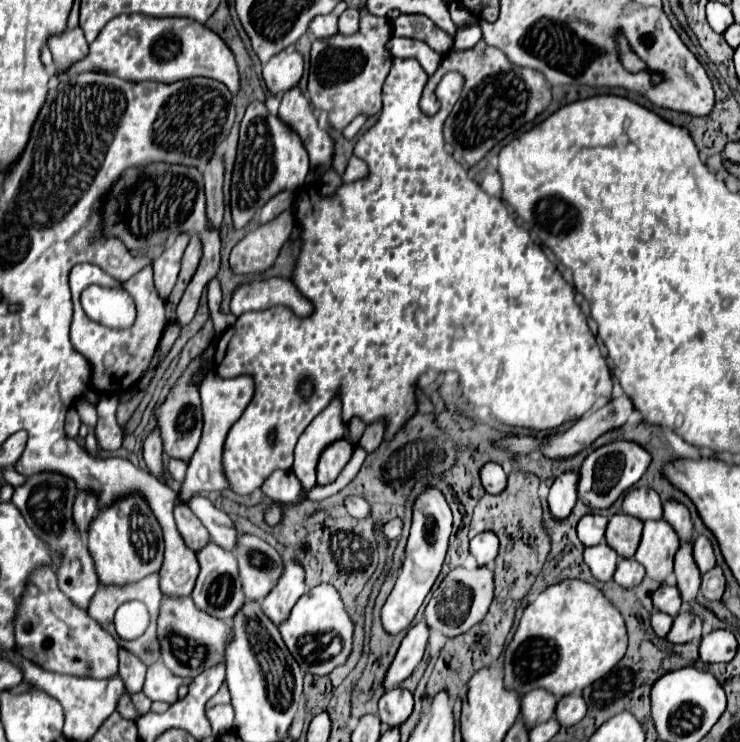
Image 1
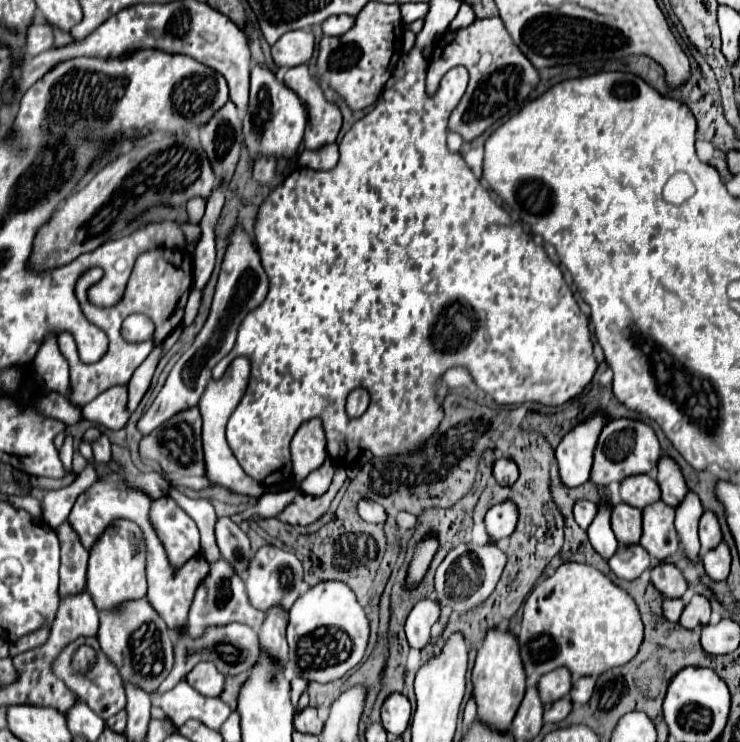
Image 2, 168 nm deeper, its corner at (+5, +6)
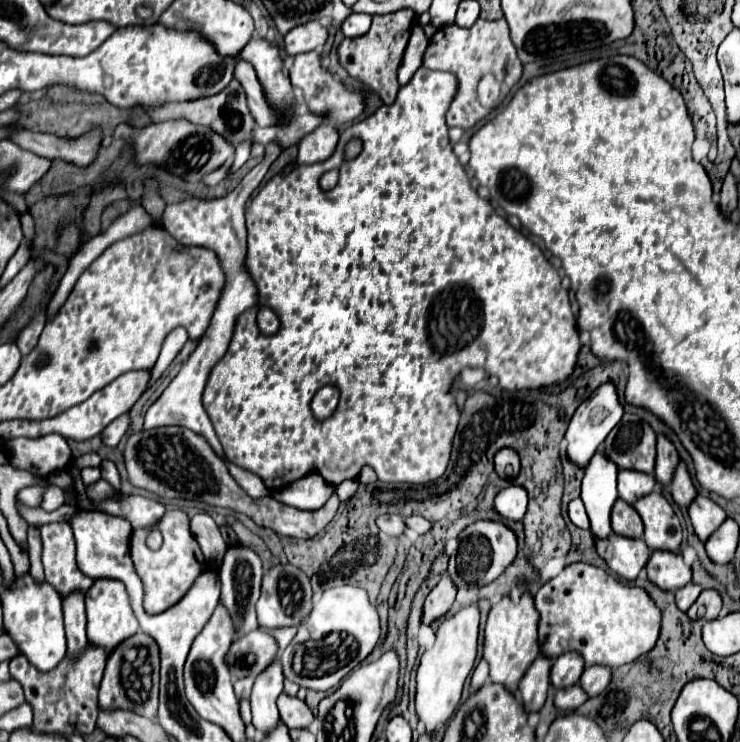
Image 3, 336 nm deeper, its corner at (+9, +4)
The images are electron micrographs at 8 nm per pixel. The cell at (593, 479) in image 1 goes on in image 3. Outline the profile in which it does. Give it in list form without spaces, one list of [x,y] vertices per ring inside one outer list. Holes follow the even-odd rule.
[[[624,414],[622,420],[606,436],[602,450],[608,460],[612,460],[620,470],[638,470],[644,474],[654,474],[656,458],[656,434],[646,420],[640,420],[636,414]]]

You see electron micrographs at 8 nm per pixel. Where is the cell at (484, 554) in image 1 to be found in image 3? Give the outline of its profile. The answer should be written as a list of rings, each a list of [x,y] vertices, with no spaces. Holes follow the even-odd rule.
[[[508,486],[508,488],[504,488],[504,490],[498,492],[498,496],[494,500],[494,510],[504,520],[518,522],[518,520],[524,518],[526,504],[528,504],[526,490],[522,486]]]

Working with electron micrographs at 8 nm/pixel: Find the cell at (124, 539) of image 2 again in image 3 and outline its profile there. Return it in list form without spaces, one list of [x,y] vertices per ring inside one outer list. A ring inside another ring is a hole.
[[[110,578],[94,580],[94,584],[86,592],[86,614],[88,614],[88,640],[92,644],[104,646],[106,652],[112,652],[122,640],[138,632],[138,620],[130,608],[130,596],[126,592],[126,586],[118,580]]]

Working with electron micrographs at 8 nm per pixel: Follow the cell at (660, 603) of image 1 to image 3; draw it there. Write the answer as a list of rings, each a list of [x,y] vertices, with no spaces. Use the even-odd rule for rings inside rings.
[[[656,550],[652,554],[652,558],[646,564],[646,572],[652,584],[670,592],[684,588],[692,578],[692,572],[684,564],[682,556],[672,552],[662,552],[662,550]]]

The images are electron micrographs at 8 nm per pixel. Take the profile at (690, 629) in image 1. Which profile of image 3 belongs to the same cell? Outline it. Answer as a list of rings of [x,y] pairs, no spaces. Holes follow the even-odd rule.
[[[702,590],[702,594],[696,598],[696,602],[688,608],[688,616],[694,622],[706,622],[718,618],[722,610],[722,598],[716,590]]]

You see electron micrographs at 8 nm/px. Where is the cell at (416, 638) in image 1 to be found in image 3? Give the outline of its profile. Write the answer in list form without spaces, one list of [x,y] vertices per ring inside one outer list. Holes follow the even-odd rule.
[[[446,578],[438,586],[434,586],[434,590],[428,594],[424,608],[422,608],[422,624],[430,626],[438,618],[446,616],[446,612],[454,604],[454,596],[456,596],[456,588],[450,578]]]

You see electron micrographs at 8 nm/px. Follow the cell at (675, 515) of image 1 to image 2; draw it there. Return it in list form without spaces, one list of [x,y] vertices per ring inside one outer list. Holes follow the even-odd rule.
[[[662,454],[658,462],[658,484],[662,490],[662,500],[670,506],[678,506],[678,502],[682,502],[686,496],[688,486],[684,482],[682,470],[668,454]]]

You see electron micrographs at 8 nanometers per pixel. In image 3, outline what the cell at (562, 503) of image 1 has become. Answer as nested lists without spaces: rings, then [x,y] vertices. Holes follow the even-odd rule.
[[[612,382],[608,384],[602,384],[600,388],[596,388],[592,392],[592,396],[588,400],[584,400],[578,410],[574,412],[570,424],[568,424],[568,430],[566,430],[566,454],[570,458],[572,464],[578,464],[580,468],[586,468],[586,464],[592,460],[592,456],[598,452],[600,444],[606,440],[606,436],[610,434],[610,430],[620,422],[624,410],[618,402],[618,394],[616,394],[616,388]]]

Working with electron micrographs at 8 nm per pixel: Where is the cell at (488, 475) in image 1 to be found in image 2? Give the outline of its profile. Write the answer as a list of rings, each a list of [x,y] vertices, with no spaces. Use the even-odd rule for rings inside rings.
[[[500,458],[494,462],[494,478],[502,486],[510,486],[518,480],[518,466],[510,458]]]

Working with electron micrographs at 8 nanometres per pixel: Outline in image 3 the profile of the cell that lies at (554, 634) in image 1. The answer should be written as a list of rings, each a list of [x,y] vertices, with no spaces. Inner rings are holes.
[[[586,562],[568,564],[558,576],[548,580],[534,596],[534,606],[540,614],[538,620],[538,650],[550,662],[556,656],[566,652],[578,652],[584,658],[584,664],[602,664],[608,668],[624,666],[636,660],[640,654],[646,654],[654,648],[660,632],[660,610],[650,600],[650,596],[638,586],[626,586],[620,580],[606,574],[602,568],[596,568]]]

